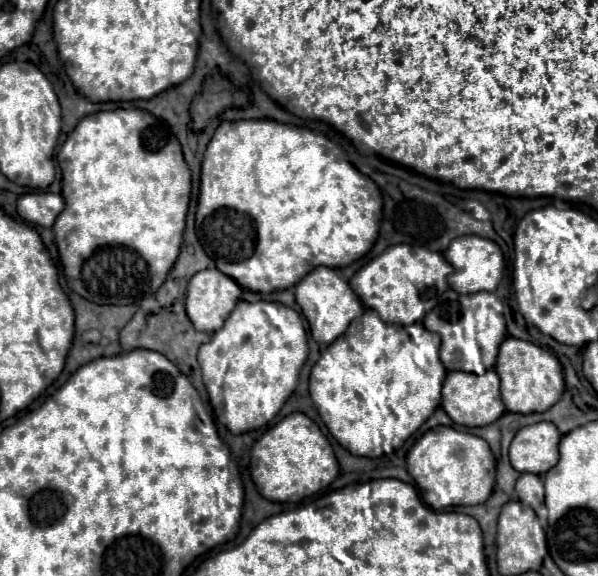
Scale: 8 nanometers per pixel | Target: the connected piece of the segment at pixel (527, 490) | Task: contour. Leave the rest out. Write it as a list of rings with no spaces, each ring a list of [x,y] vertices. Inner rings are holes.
[[[522,474],[516,482],[516,494],[518,500],[533,506],[538,519],[546,530],[548,528],[548,508],[546,508],[546,486],[544,486],[544,476],[536,474]]]

